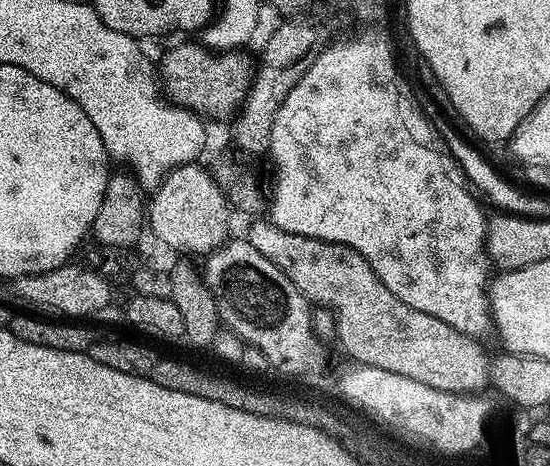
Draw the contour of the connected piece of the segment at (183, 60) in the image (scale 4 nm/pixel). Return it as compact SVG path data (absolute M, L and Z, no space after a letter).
M198 43L176 46L174 58L160 69L169 100L207 118L229 118L246 100L246 90L250 88L252 80L251 62L249 65L240 54L238 51L222 51L216 54Z

